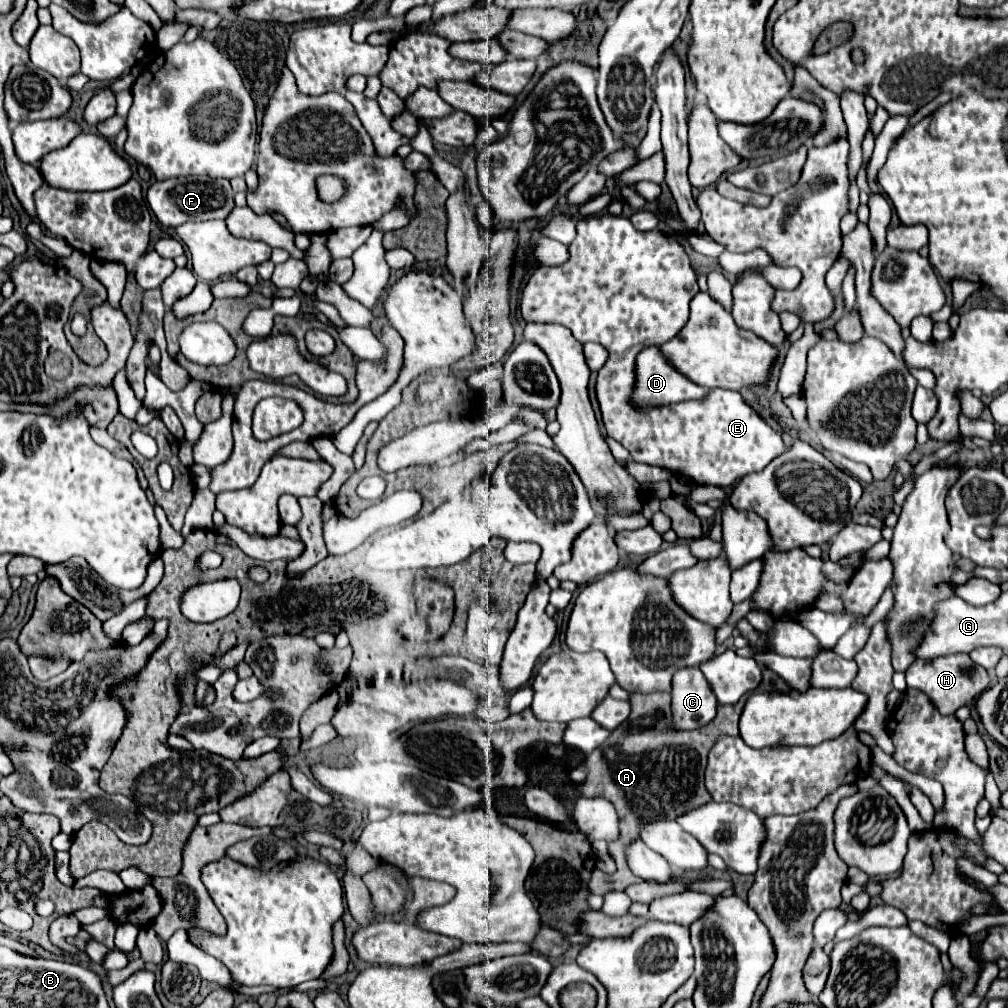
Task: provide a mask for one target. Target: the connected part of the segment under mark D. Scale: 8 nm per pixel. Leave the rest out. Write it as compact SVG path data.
M648 346L640 356L636 356L636 384L632 388L632 406L638 410L650 408L650 406L664 406L664 404L676 404L686 400L702 400L708 394L708 390L700 388L698 384L684 378L680 372L676 372L660 354L658 346Z

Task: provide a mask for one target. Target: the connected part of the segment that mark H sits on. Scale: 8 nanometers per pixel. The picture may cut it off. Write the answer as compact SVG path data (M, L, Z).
M952 654L952 656L942 656L934 662L932 660L912 662L910 668L906 670L906 682L908 688L924 692L940 714L954 714L960 706L972 702L976 696L980 696L982 690L990 686L990 676L982 666L974 664L968 654Z

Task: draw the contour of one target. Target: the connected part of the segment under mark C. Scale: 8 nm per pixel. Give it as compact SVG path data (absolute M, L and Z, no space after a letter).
M682 668L672 678L672 728L700 728L716 716L718 700L704 674L696 668Z

